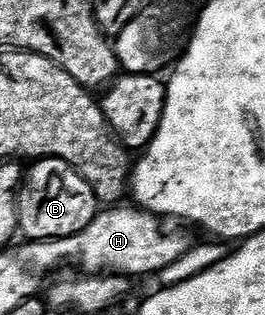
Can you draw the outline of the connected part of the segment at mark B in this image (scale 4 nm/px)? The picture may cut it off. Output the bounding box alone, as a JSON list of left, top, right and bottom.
[17,157,101,241]

